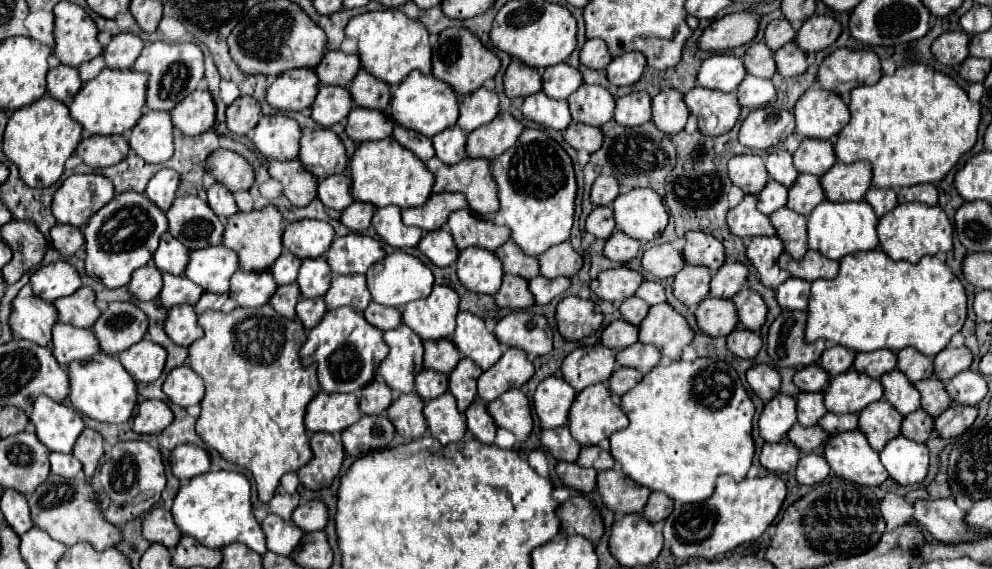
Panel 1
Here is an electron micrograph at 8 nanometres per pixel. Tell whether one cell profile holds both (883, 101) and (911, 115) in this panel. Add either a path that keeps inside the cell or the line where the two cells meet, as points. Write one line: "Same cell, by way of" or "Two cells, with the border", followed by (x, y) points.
Same cell, by way of (896, 109)

